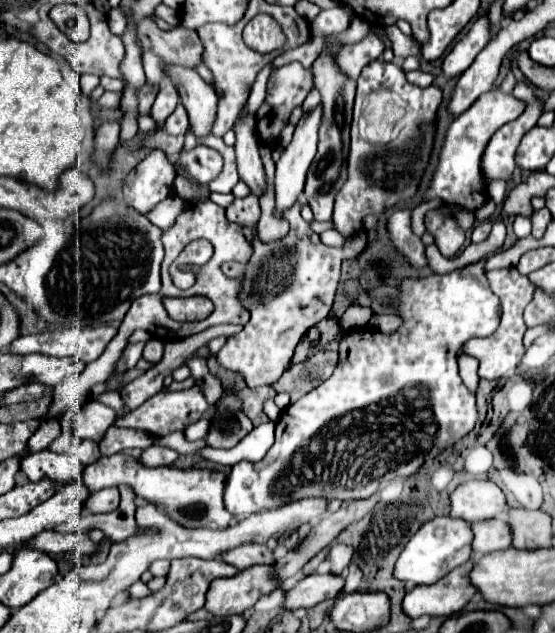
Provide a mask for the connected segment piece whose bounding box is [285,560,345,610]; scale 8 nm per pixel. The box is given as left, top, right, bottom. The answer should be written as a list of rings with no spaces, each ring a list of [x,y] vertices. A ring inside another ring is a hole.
[[[326,560],[321,570],[297,582],[285,592],[285,608],[311,608],[323,600],[333,600],[343,586],[345,578],[332,574],[331,563]]]

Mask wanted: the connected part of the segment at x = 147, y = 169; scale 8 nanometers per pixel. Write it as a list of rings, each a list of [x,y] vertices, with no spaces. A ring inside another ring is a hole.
[[[153,150],[125,178],[123,200],[131,208],[147,214],[161,200],[165,200],[167,196],[173,194],[175,176],[177,176],[177,172],[175,172],[173,164],[167,160],[167,156],[159,150]]]

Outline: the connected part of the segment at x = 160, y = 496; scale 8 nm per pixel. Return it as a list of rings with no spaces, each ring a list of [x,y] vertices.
[[[113,454],[113,456],[101,456],[97,462],[89,464],[83,472],[85,486],[89,490],[95,490],[95,484],[105,486],[119,486],[129,484],[139,498],[145,498],[147,502],[161,506],[165,516],[173,518],[181,526],[197,528],[197,526],[231,526],[237,522],[233,514],[225,510],[223,504],[223,492],[227,476],[219,470],[205,470],[205,468],[147,468],[141,466],[141,460],[135,460],[127,454]]]

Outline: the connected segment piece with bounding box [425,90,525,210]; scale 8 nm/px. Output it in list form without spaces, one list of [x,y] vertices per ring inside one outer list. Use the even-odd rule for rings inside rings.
[[[491,90],[481,94],[469,110],[465,110],[461,116],[455,118],[455,122],[447,130],[447,138],[441,150],[439,166],[433,176],[431,188],[425,194],[425,200],[441,198],[445,204],[457,204],[467,210],[477,210],[481,204],[487,202],[487,186],[481,176],[481,156],[489,142],[489,138],[507,122],[519,118],[525,110],[525,102],[517,100],[511,94],[505,94],[501,90]]]

